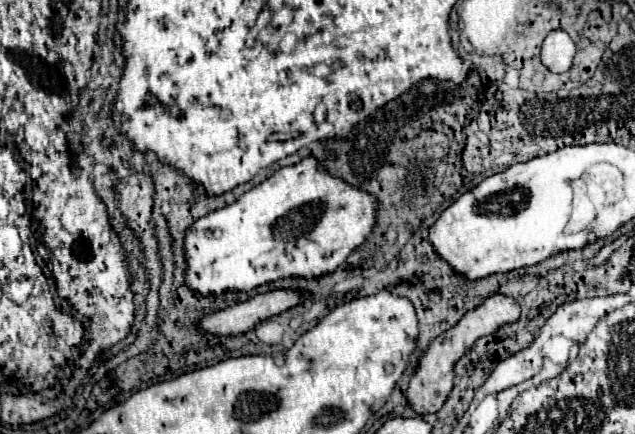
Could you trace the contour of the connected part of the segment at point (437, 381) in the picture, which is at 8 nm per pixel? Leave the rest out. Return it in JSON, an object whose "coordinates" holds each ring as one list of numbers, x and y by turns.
{"coordinates":[[494,295,494,297,488,297,482,305,478,305,478,309,472,309,470,313,466,313,466,317,462,317,462,321,458,321,458,325,454,325,454,329,448,329,446,333,442,333,442,337,436,337,430,343,430,349,426,349,426,353,422,355,418,371,410,379,410,385,408,385,408,391,406,391,406,399,412,405,412,409,416,413,420,413,420,415,438,413,442,409,444,401,448,399,450,391,452,391,454,365,460,361,460,357,480,337,492,335,502,325,516,323,518,319,520,319,520,303,514,297,508,297,508,295]]}

